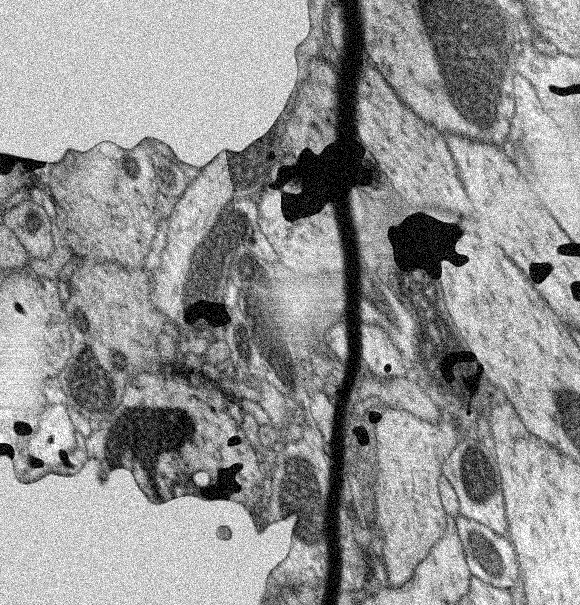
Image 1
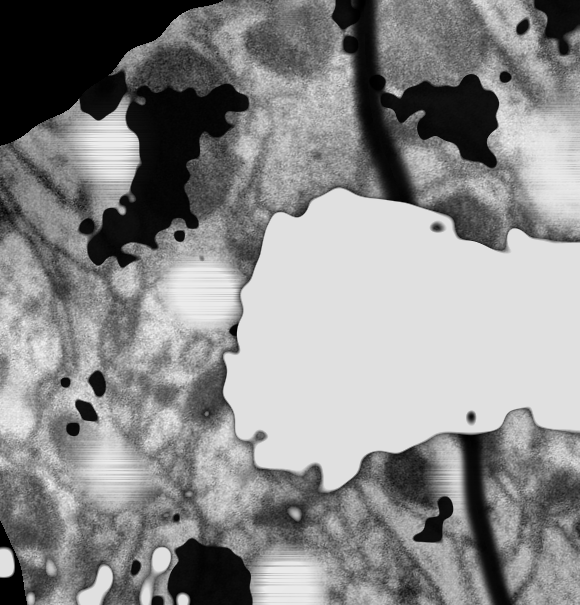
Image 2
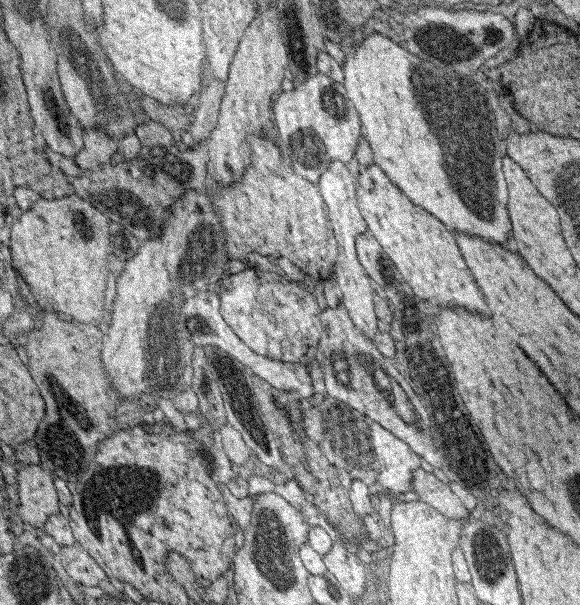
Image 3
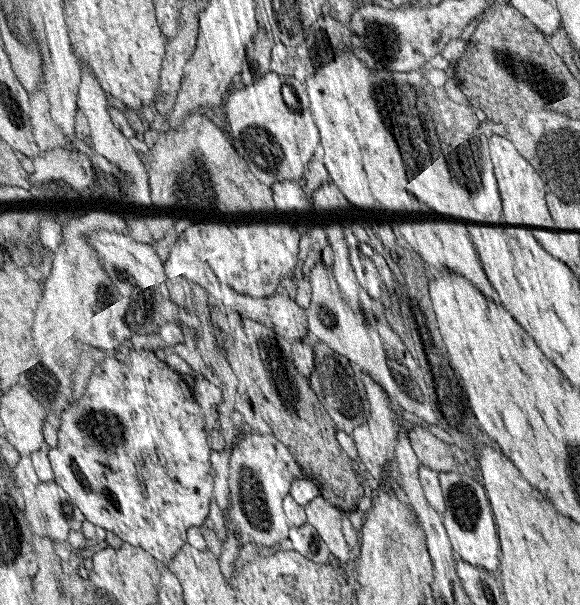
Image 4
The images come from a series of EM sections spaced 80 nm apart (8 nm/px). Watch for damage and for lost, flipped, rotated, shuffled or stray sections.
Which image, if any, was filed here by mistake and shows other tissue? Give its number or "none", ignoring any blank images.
2

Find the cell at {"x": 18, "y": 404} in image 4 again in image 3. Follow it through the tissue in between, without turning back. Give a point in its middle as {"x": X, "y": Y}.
{"x": 38, "y": 500}

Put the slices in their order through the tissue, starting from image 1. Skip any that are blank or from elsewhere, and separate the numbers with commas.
1, 3, 4

